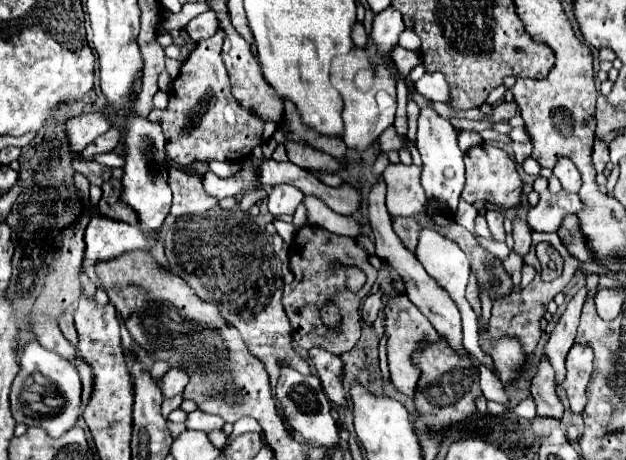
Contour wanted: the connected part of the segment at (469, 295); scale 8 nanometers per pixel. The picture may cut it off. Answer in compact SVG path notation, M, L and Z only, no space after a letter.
M471 274L466 288L466 299L468 303L472 305L472 309L476 311L476 315L480 315L480 301L478 301L478 294L477 279Z

